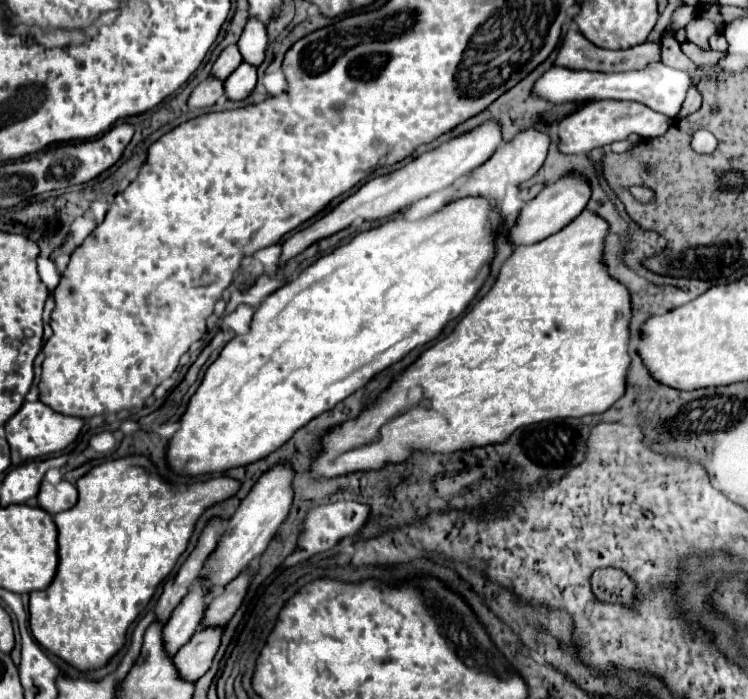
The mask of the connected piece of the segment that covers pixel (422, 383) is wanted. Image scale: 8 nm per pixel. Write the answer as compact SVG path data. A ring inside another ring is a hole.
M584 210L580 216L576 216L568 226L564 226L560 232L548 236L546 240L532 244L532 246L520 246L512 252L512 256L502 264L500 274L494 282L494 286L474 304L474 308L456 324L456 330L446 336L444 340L436 342L432 348L424 350L420 358L410 364L404 372L394 376L390 386L382 390L374 404L364 408L358 418L348 420L344 424L336 424L328 436L324 436L324 452L316 458L316 464L312 464L310 472L316 476L316 480L324 478L338 478L352 472L372 472L382 470L388 464L400 464L400 460L408 460L412 452L458 452L468 450L484 444L496 444L504 442L516 428L538 424L544 420L556 420L556 418L580 418L586 414L602 414L606 412L622 394L626 384L626 372L630 366L630 356L626 352L628 344L628 320L630 320L630 294L628 290L612 280L606 272L606 266L602 262L602 248L604 248L604 236L608 234L608 222L600 216Z

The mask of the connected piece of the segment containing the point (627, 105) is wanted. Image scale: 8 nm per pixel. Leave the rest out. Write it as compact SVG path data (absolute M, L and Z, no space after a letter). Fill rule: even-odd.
M594 100L580 108L578 112L566 116L558 124L558 150L562 154L588 154L594 148L602 148L606 144L618 142L628 138L630 134L638 134L642 138L650 136L662 136L664 130L668 130L670 118L664 114L658 114L650 110L644 104L636 102L618 102L618 100Z

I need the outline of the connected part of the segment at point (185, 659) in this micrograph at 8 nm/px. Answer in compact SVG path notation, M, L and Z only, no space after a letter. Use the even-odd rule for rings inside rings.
M222 628L196 630L190 642L176 652L174 662L182 680L186 678L190 682L196 682L200 676L208 672L212 658L220 646L220 634L222 634Z

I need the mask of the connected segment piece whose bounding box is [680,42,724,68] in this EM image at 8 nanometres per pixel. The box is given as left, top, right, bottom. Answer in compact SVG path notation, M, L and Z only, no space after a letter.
M684 42L680 48L682 48L682 52L684 52L694 64L698 64L698 66L712 66L712 68L716 68L718 60L724 58L724 52L702 50L702 48L698 48L696 44L692 44L692 42Z

